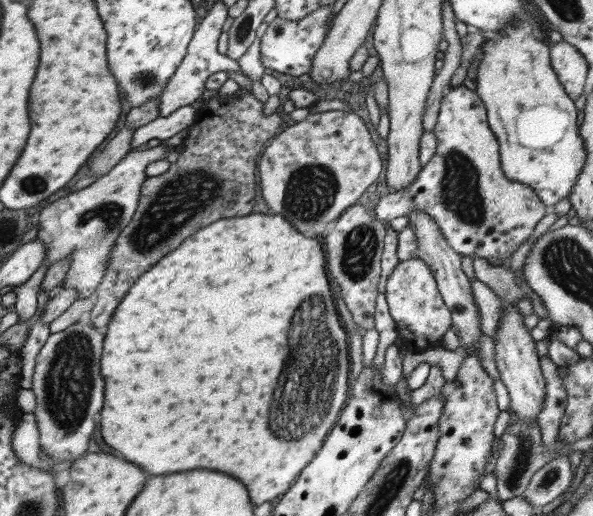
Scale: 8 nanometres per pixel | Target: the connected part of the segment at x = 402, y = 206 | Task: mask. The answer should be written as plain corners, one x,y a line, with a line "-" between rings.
465,85
448,89
440,101
433,130
437,140
434,156
422,167
415,182
403,190
382,197
374,208
375,218
390,221
412,212
426,212
436,221
448,244
458,253
485,258
491,265
508,264
510,256
533,233
534,227
549,212
533,188
506,178
501,167
499,142
489,127
487,110
475,90

